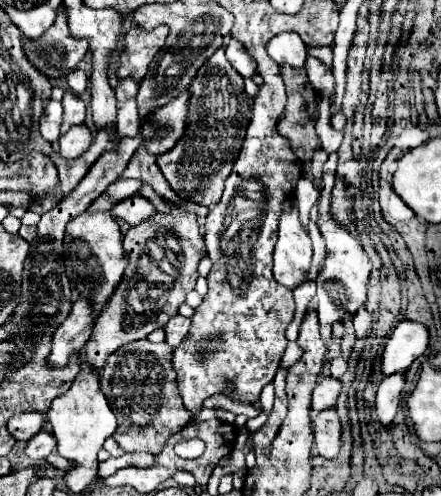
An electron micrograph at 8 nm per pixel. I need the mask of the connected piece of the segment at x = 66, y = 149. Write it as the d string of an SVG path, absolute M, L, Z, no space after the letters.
M75 125L65 135L61 135L59 153L65 159L75 159L75 157L81 157L89 149L91 143L93 143L93 135L91 135L89 127L87 125Z

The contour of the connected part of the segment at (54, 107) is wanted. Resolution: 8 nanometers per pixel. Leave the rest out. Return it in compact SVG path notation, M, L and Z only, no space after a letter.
M49 101L41 117L41 135L45 137L45 141L53 143L59 139L61 121L63 121L63 105L59 101Z

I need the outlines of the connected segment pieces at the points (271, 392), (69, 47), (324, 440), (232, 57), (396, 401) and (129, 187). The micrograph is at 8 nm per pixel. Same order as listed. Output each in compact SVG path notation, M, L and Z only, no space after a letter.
M272 383L269 385L266 385L263 388L263 391L261 392L259 403L261 405L261 408L269 414L275 400L275 390Z
M65 11L59 13L57 25L53 25L49 33L43 33L37 45L25 43L25 55L29 57L29 61L37 69L41 69L41 73L53 79L71 73L83 61L87 49L89 45L85 45L85 41L73 41L73 37L69 37Z
M325 409L313 417L315 425L315 455L323 455L327 459L333 459L339 455L341 449L341 435L343 427L339 421L339 415L335 409Z
M231 37L229 45L227 45L227 49L225 49L225 55L227 55L229 63L235 67L235 71L237 71L239 75L243 75L243 79L251 79L251 77L257 73L257 63L255 63L255 59L249 57L247 49L241 47L241 43L239 43L235 37Z
M393 373L383 379L377 391L377 419L383 425L393 423L399 405L401 405L401 391L405 387L405 375L403 373Z
M117 179L97 201L93 201L89 205L89 213L99 213L99 211L109 211L113 203L121 201L121 199L127 199L127 197L133 197L137 191L139 191L141 183L139 181L133 181L133 179Z

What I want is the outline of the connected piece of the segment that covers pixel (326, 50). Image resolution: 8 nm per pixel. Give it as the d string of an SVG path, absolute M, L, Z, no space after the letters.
M327 46L327 47L309 48L308 54L318 58L320 61L325 63L327 66L332 67L332 60L333 60L332 47Z

